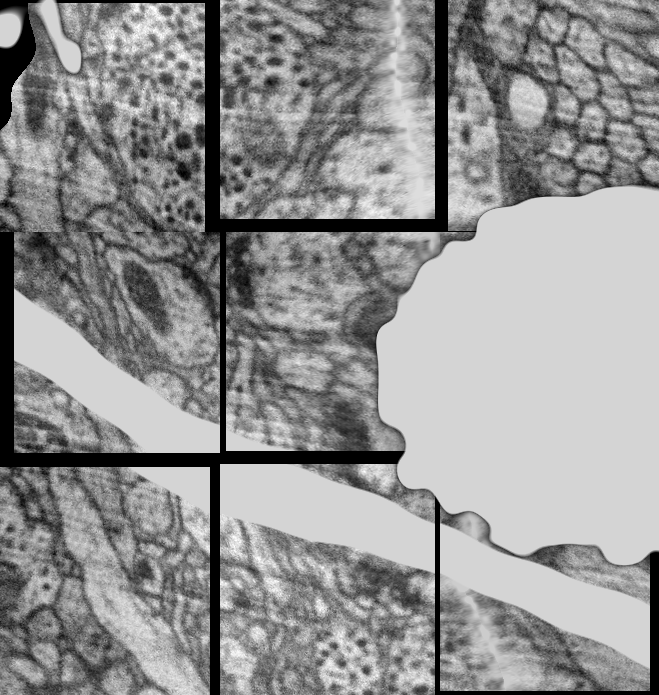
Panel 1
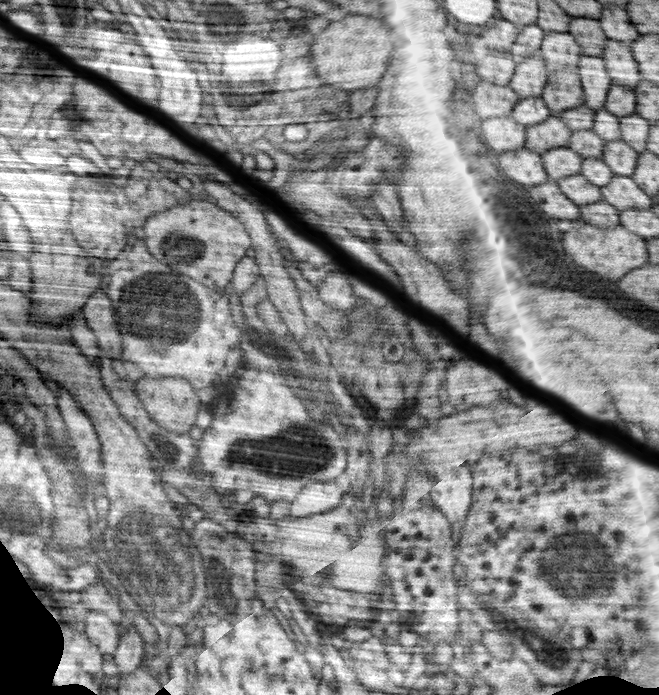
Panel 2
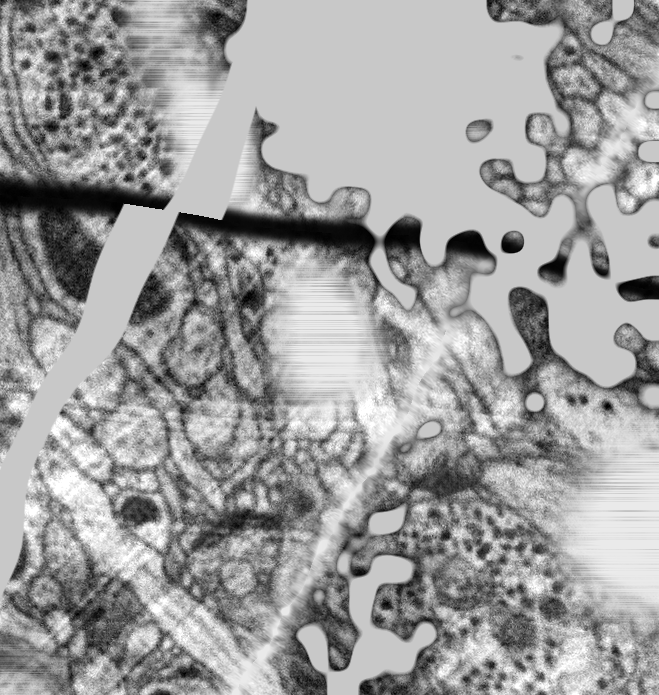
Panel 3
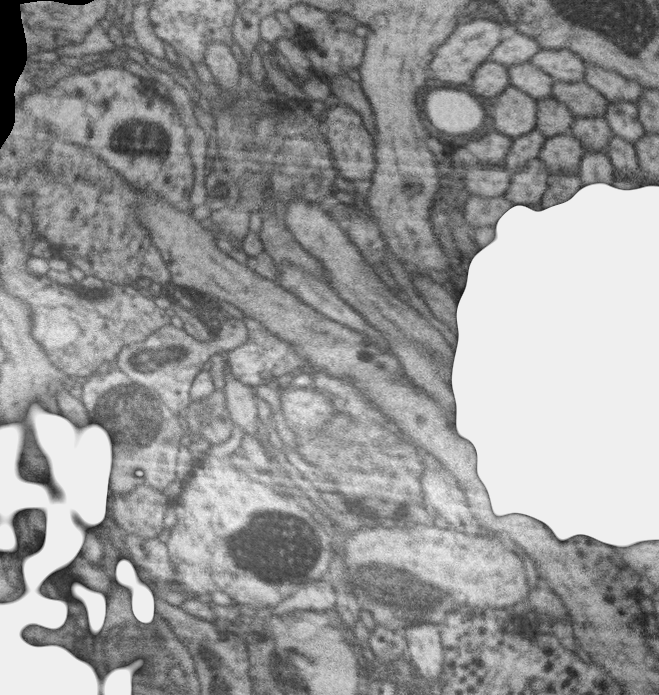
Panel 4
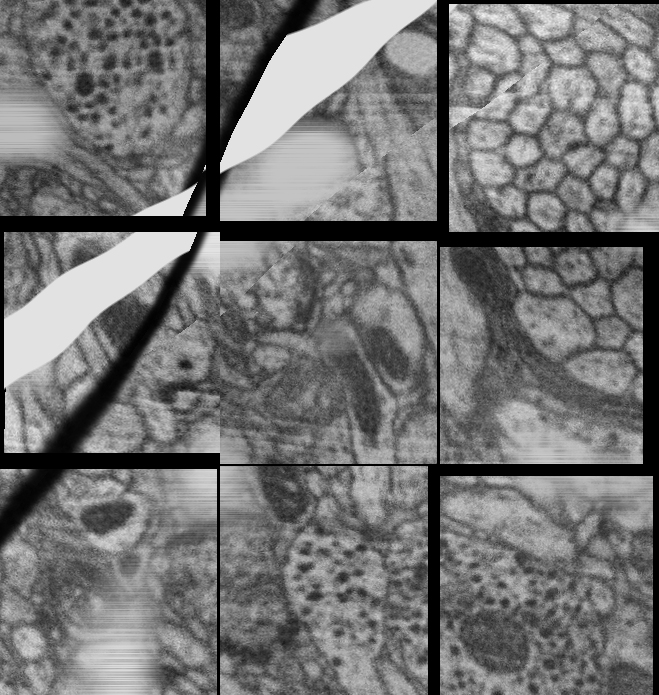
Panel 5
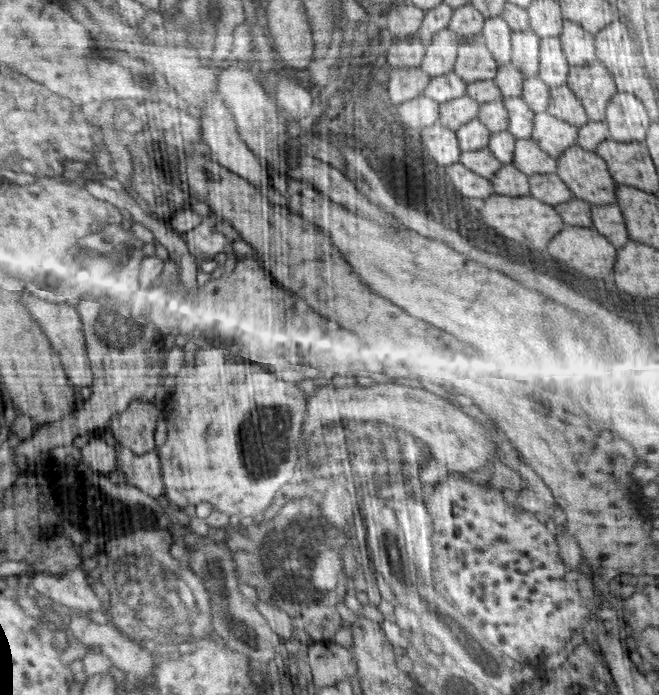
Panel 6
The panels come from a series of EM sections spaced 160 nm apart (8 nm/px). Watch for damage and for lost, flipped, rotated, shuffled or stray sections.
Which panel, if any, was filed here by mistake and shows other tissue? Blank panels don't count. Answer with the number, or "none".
none

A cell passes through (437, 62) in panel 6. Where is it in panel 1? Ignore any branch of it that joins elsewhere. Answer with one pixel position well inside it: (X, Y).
(595, 158)

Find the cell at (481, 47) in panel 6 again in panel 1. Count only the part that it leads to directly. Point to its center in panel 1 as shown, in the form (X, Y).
(626, 177)

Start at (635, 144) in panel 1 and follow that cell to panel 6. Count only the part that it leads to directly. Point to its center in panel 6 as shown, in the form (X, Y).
(468, 20)

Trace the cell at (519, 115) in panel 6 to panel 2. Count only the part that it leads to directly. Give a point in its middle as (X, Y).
(622, 158)

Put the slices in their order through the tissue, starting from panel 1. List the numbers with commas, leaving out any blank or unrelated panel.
1, 3, 5, 2, 4, 6

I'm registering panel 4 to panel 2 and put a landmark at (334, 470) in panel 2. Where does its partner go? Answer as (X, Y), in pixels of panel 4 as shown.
(315, 564)

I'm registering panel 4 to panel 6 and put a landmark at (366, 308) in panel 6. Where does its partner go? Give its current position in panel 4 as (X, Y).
(451, 441)

